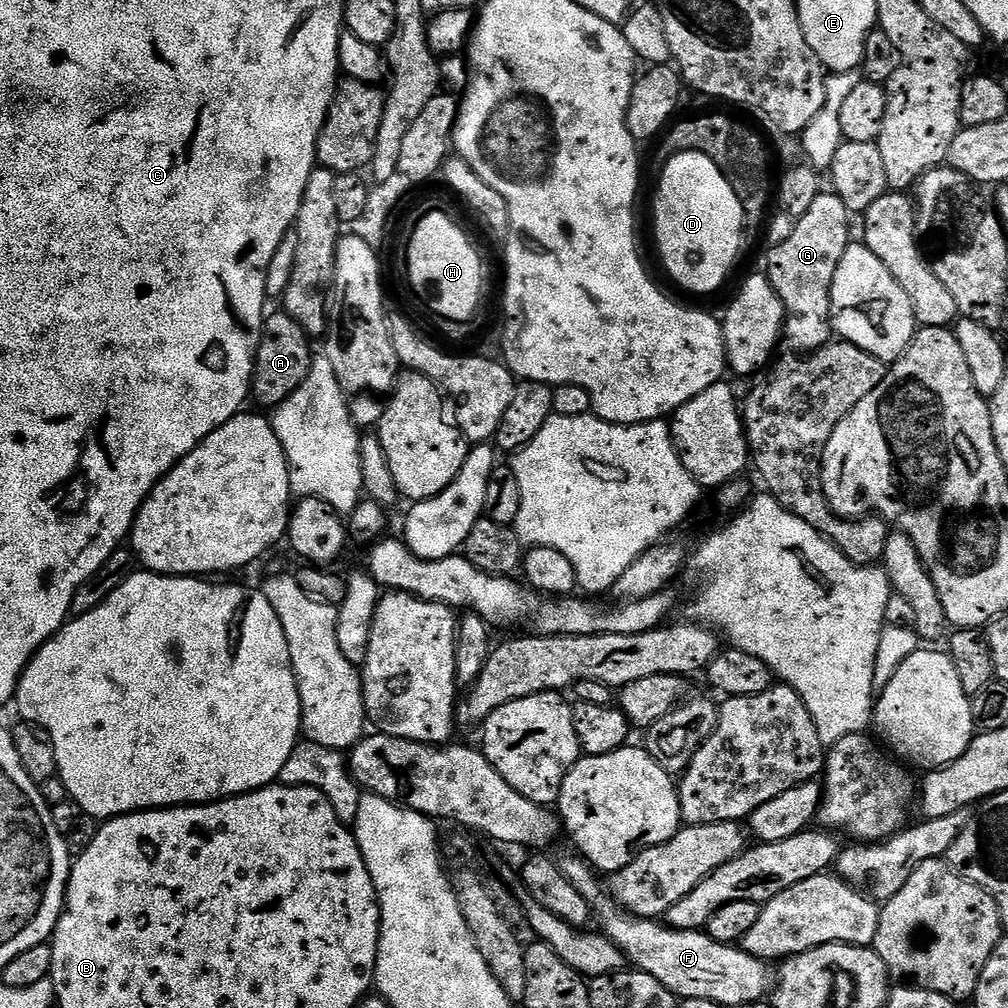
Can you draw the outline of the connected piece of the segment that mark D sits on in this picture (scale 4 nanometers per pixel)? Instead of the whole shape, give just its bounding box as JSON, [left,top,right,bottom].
[652,152,746,292]

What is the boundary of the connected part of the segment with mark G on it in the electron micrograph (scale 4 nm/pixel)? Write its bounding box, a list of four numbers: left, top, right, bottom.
[766,191,850,353]

